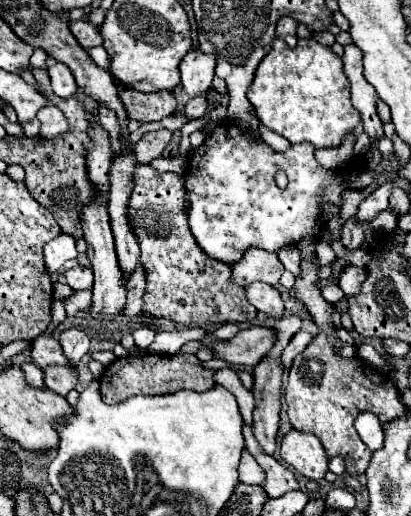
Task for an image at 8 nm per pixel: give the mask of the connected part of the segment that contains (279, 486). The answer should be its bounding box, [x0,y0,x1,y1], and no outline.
[243,423,300,498]

